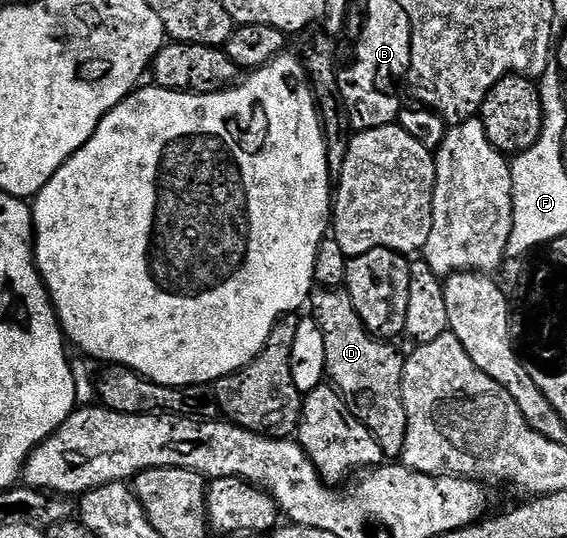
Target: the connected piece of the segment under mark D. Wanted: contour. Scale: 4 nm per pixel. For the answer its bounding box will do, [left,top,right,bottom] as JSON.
[309,289,409,459]

